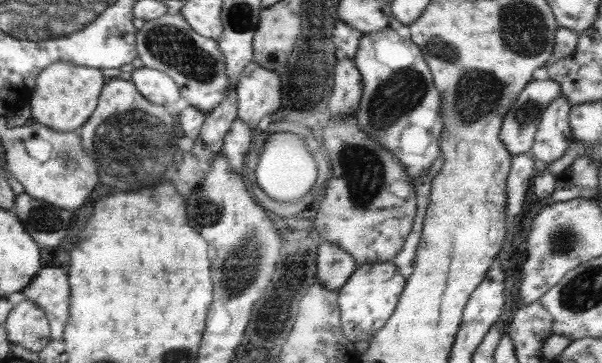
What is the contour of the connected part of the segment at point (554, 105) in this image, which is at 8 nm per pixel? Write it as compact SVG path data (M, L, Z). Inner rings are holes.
M562 93L548 103L543 110L530 156L548 164L564 156L573 143L570 113L570 103Z

